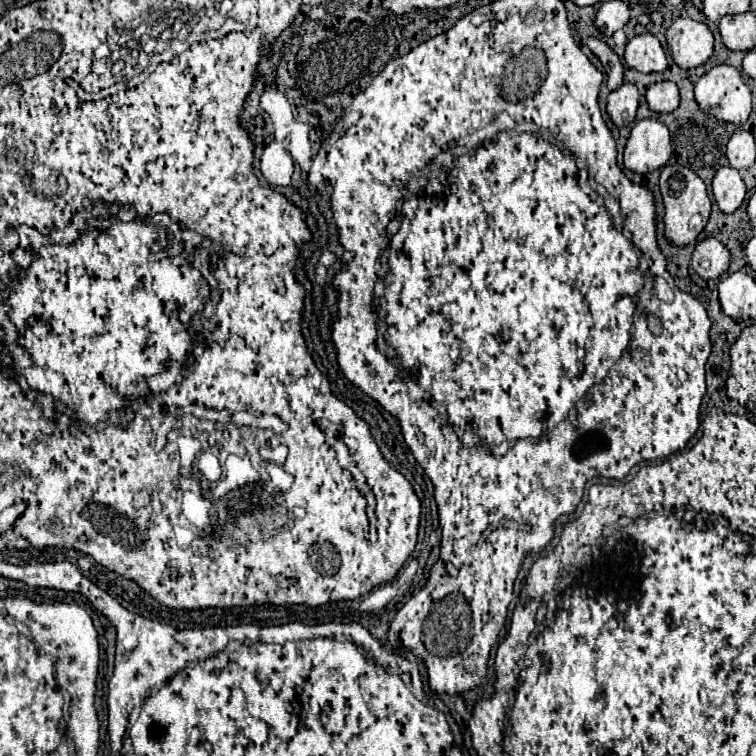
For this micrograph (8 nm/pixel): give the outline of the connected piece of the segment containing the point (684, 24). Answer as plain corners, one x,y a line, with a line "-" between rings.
678,18
666,30
666,42
672,60
684,70
702,66
712,56
714,48
712,32
706,28
706,24
692,18

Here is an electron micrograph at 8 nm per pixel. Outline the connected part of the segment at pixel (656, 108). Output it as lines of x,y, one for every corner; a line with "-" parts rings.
670,80
656,82
656,84
652,84
648,88
646,102
648,102
648,108
652,112
672,112
680,102
678,86
674,82
670,82

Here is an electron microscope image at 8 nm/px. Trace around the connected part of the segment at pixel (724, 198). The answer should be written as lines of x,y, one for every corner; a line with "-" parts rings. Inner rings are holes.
722,166
712,180
712,194
714,194
714,202
718,204
718,208
724,214
732,214
746,196
746,186
738,174
738,170
730,168
730,166

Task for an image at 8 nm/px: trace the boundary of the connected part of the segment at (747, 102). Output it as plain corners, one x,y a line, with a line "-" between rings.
718,64
694,88
698,106
720,122
744,124
752,110
752,94
740,72
730,64

